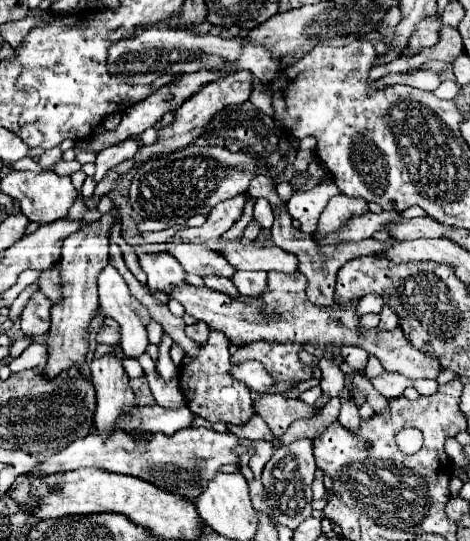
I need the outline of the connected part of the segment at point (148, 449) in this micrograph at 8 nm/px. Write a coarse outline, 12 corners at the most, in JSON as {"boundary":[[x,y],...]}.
{"boundary":[[206,427],[92,433],[26,477],[96,467],[150,481],[194,501],[192,455],[208,475],[240,465],[240,439]]}

